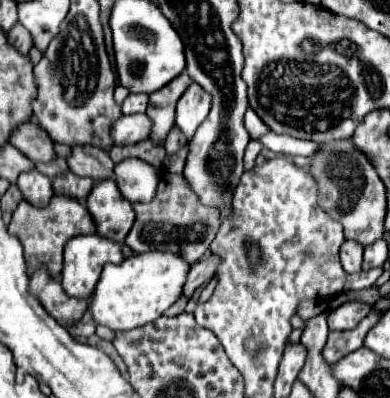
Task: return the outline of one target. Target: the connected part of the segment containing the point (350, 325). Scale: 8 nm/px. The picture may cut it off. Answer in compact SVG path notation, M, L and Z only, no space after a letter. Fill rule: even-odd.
M347 302L339 308L335 308L329 314L329 330L353 330L369 312L371 304L367 302Z

